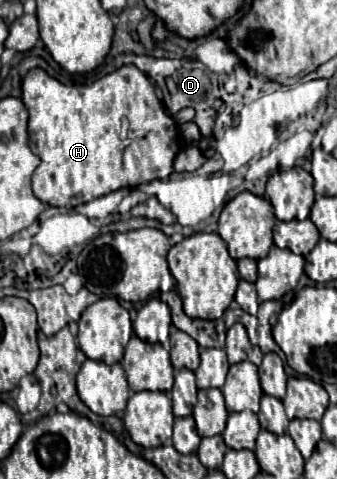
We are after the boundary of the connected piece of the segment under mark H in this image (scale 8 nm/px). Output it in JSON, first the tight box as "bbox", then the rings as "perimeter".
{"bbox":[22,64,182,208],"perimeter":[[[134,64],[122,66],[82,86],[66,86],[48,76],[42,68],[34,68],[24,76],[22,100],[29,114],[30,150],[40,156],[40,166],[32,174],[32,190],[36,198],[48,206],[74,208],[124,186],[168,178],[172,174],[172,160],[182,150],[178,124],[156,98],[148,76]]]}

